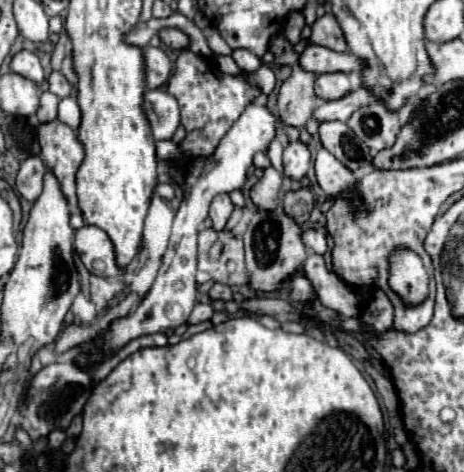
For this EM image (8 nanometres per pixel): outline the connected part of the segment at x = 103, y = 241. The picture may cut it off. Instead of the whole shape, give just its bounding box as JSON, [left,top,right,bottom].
[73,225,121,277]

